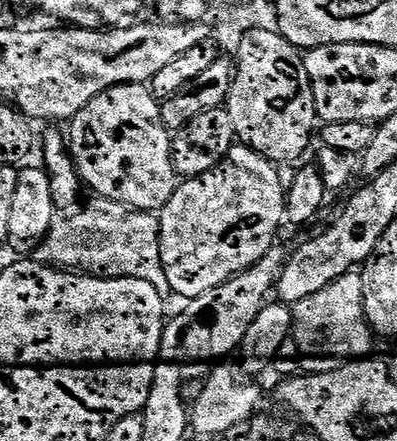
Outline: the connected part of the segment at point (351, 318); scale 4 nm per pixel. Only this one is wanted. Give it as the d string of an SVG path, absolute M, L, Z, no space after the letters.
M357 270L341 275L336 281L324 285L320 293L312 293L304 301L293 304L292 307L292 343L298 346L303 355L301 370L306 373L329 371L331 361L354 361L359 357L366 357L373 345L375 336L366 321L366 314L362 308L362 276Z

